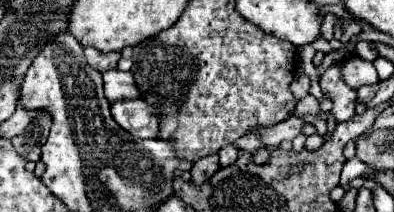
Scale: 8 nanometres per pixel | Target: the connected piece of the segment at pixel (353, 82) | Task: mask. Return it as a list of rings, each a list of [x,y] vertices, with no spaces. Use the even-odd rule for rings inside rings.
[[[350,55],[342,61],[338,61],[344,83],[348,83],[352,89],[358,89],[362,85],[372,85],[378,83],[378,73],[376,67],[370,61],[360,59],[358,55]]]

